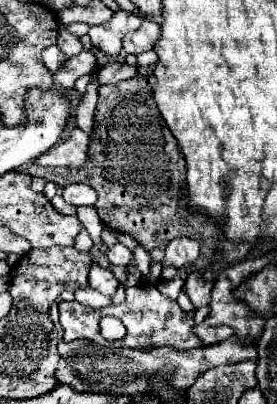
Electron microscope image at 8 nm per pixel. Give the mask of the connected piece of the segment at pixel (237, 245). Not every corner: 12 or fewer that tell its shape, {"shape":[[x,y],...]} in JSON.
{"shape":[[154,76],[100,86],[82,170],[28,164],[98,192],[104,226],[144,250],[178,236],[246,258],[192,214],[186,160]]}

